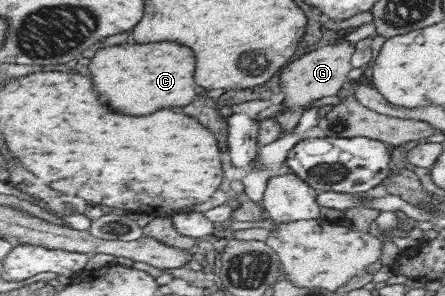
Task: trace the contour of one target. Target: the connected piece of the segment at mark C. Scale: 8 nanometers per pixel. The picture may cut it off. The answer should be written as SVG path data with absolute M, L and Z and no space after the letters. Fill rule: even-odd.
M124 43L96 52L88 64L98 100L124 116L150 116L166 108L182 108L194 100L194 56L190 48L160 44Z

